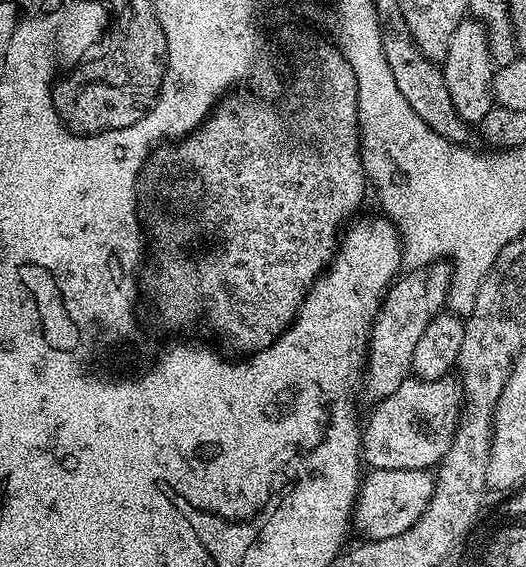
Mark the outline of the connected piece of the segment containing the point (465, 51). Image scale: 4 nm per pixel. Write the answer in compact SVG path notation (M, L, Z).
M467 18L460 22L460 26L456 26L456 34L452 34L452 42L448 42L448 54L440 67L448 95L452 98L452 106L456 106L456 114L465 124L478 126L496 104L491 88L496 65L488 50L486 28L479 20Z

